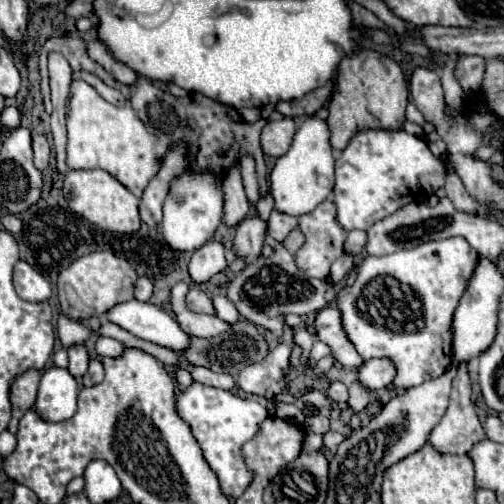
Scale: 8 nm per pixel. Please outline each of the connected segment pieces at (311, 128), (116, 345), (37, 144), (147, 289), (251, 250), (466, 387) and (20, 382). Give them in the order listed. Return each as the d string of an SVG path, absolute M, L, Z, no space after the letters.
M309 116L301 128L297 130L293 144L285 156L281 156L271 172L271 194L275 198L275 208L289 216L301 216L305 212L311 212L321 204L321 200L329 198L335 186L333 178L333 150L329 144L329 128L327 122Z
M99 338L97 340L97 354L109 356L109 358L119 358L123 354L123 344L113 340L113 338Z
M33 134L33 152L35 152L35 166L39 170L45 170L51 160L51 148L43 134Z
M139 278L137 280L137 284L135 284L135 298L139 300L139 302L147 302L149 298L153 296L153 284L151 284L151 280L149 278Z
M253 214L239 222L235 236L235 250L237 256L247 260L247 264L251 264L261 254L265 230L267 230L267 222L259 214Z
M463 362L463 364L459 364L459 372L453 380L449 408L443 414L441 422L431 430L429 444L433 444L433 448L437 448L439 452L445 452L445 454L467 454L475 442L481 442L485 438L487 438L485 428L479 422L479 418L475 414L475 404L471 400L471 378L469 378L469 370L467 370L467 362Z
M27 370L21 376L17 376L11 382L9 398L11 398L11 422L9 422L9 432L17 432L17 424L21 416L35 404L37 400L37 388L39 388L41 372L39 370Z

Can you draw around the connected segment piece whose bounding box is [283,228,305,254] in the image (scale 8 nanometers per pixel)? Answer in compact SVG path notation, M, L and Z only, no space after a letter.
M295 228L295 230L291 230L289 232L289 236L285 238L285 248L289 248L289 252L293 254L293 252L297 252L297 248L301 246L305 242L305 238L303 238L303 234L301 234L301 230L299 228Z

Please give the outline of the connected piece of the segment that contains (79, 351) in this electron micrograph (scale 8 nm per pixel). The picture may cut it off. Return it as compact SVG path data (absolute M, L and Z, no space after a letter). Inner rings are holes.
M75 344L67 348L69 352L69 372L73 374L73 378L77 382L81 382L83 374L87 372L87 364L89 364L89 352L83 344Z

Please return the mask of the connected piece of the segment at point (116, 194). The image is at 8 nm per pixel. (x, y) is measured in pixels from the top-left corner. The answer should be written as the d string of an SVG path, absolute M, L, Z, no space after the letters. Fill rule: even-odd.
M69 170L65 176L63 186L65 200L69 208L89 220L95 228L103 232L115 232L115 234L133 234L139 230L139 198L131 194L117 178L113 178L105 170Z

